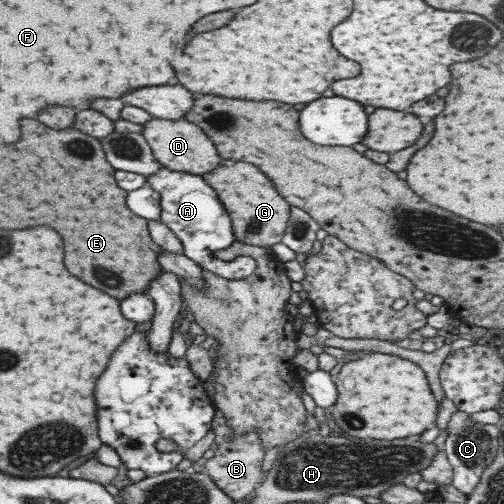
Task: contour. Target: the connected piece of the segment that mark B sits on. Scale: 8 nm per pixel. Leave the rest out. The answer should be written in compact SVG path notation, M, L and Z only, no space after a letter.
M216 406L211 428L214 431L214 441L218 443L218 448L215 450L215 456L204 464L204 473L206 476L210 476L212 482L233 501L247 498L246 494L251 494L252 490L255 490L255 487L266 477L265 472L262 472L262 462L265 463L266 450L259 439L259 432L245 432L243 435L231 439L233 428Z

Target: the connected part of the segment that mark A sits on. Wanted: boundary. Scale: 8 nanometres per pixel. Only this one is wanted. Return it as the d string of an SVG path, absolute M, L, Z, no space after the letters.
M162 167L150 175L146 183L159 194L161 221L180 239L183 244L182 253L202 270L206 269L228 280L236 280L249 277L257 269L254 259L224 262L212 256L212 252L232 246L235 236L232 221L217 198L217 192L200 175Z

